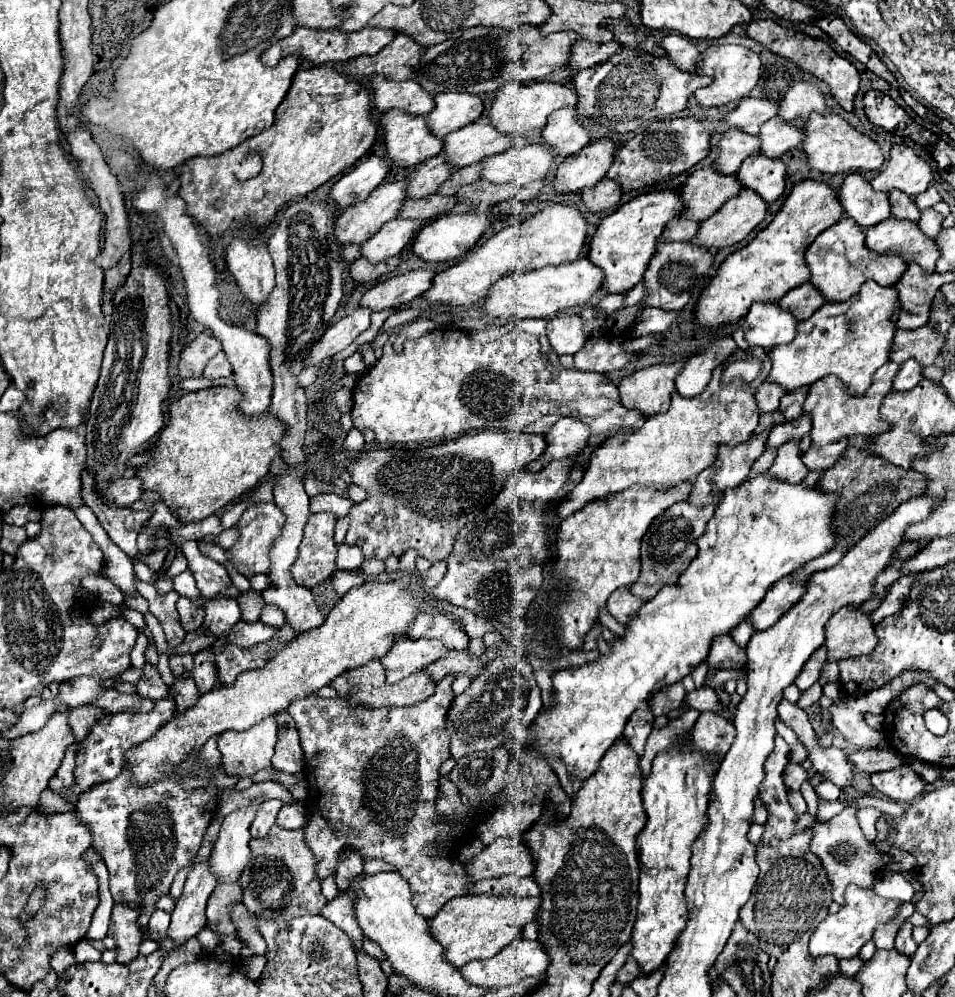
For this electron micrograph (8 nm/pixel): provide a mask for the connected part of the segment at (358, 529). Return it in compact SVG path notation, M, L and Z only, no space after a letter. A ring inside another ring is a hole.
M474 432L464 434L458 440L450 440L438 446L418 448L418 450L402 450L402 448L370 448L358 454L358 462L350 458L344 450L340 452L340 468L348 470L352 482L362 486L368 492L368 502L354 504L348 512L350 528L346 534L348 546L358 546L364 558L386 560L388 556L400 558L406 550L416 550L420 558L428 562L446 560L452 552L452 542L456 532L472 522L472 516L480 514L500 492L506 476L514 474L518 468L524 468L528 462L538 460L546 448L546 440L542 434L522 434L522 432ZM376 514L384 514L386 526L382 530L374 530L370 520Z

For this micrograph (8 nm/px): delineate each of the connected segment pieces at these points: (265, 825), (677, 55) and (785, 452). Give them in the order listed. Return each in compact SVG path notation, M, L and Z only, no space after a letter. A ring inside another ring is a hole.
M266 800L258 806L258 814L250 826L250 832L252 832L252 838L258 838L258 836L266 836L270 832L270 828L274 826L276 822L276 814L280 812L282 808L282 800Z
M670 34L662 40L662 48L676 68L680 68L682 72L694 72L700 52L690 38L682 34Z
M792 440L790 444L782 444L782 448L778 448L778 456L776 456L774 464L770 466L768 474L774 480L782 480L788 484L800 484L802 482L802 478L808 474L808 468L800 460L796 440Z

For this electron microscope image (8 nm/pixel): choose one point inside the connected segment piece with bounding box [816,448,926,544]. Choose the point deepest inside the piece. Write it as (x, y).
(869, 489)

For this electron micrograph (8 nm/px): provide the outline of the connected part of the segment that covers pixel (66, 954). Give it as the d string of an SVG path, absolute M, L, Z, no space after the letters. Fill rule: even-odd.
M70 946L58 948L50 958L50 966L52 966L52 970L56 970L56 974L62 974L68 968L68 964L76 964L76 958L74 958L74 952Z

